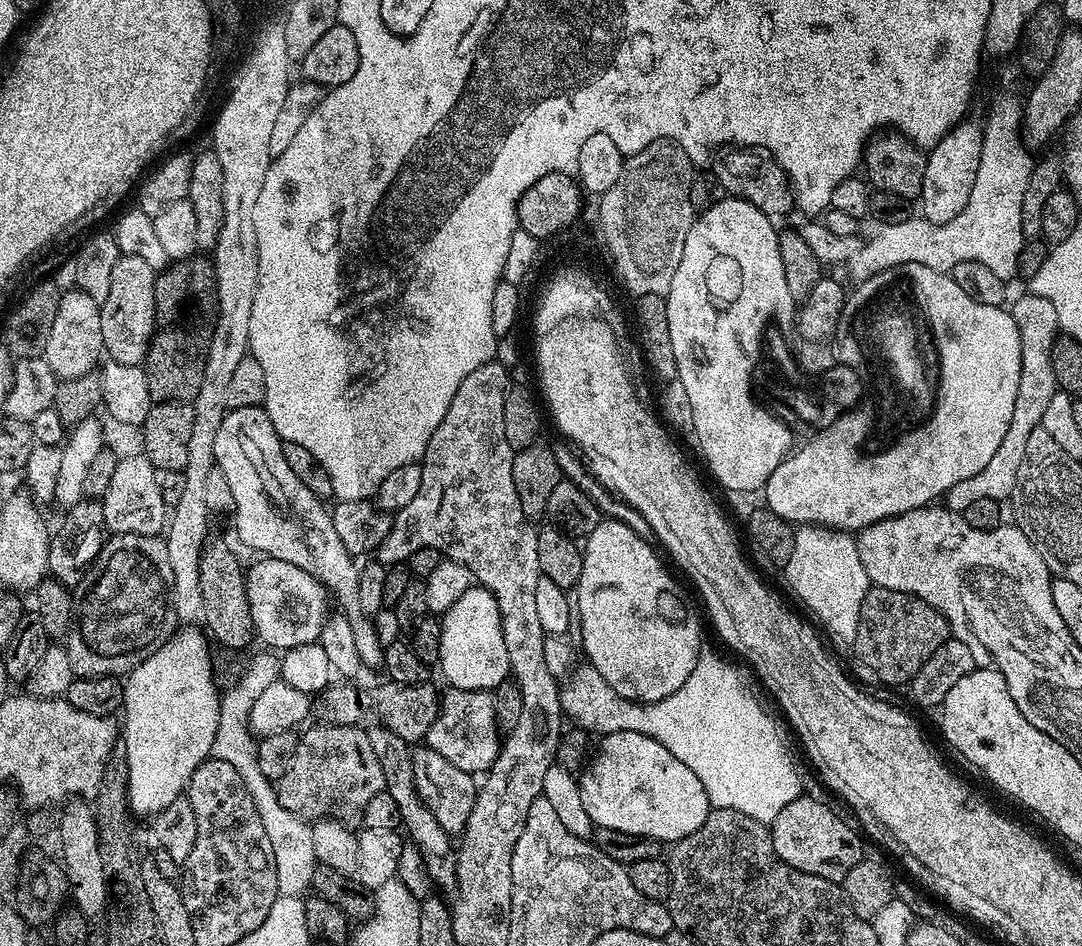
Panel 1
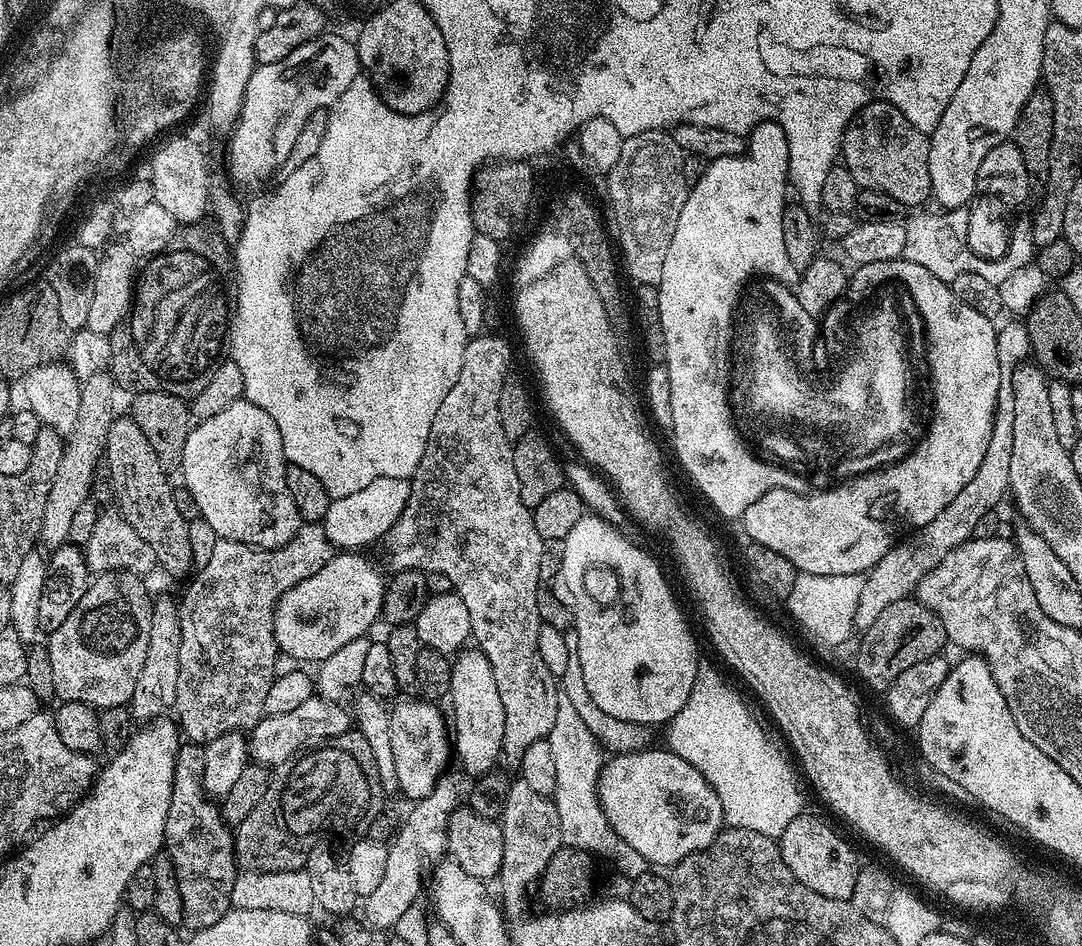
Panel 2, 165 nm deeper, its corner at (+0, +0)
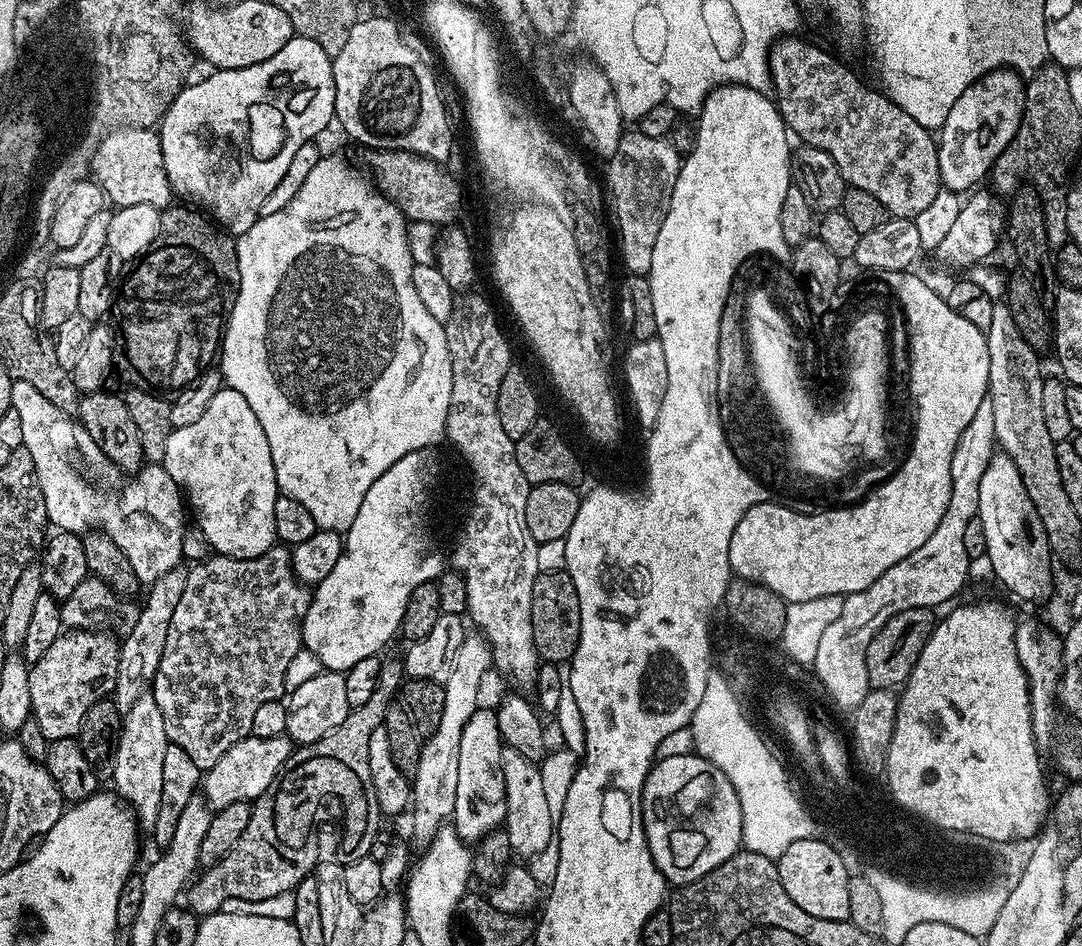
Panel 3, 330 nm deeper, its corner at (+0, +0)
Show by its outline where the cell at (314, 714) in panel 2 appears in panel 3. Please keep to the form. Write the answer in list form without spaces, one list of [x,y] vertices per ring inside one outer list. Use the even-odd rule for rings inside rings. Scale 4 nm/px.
[[[249,734],[234,742],[234,746],[230,746],[230,750],[226,750],[226,754],[222,754],[222,758],[203,773],[202,795],[208,807],[219,810],[234,802],[254,802],[267,790],[270,782],[274,782],[280,769],[289,763],[293,751],[293,741],[287,735],[262,738]]]

